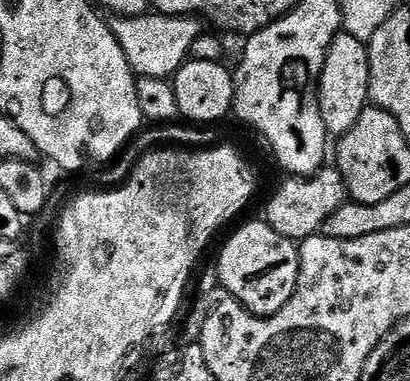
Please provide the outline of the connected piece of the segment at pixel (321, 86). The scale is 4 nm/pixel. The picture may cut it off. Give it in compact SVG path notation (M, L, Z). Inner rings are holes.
M341 31L332 40L331 46L324 53L324 65L318 81L318 99L320 113L326 130L333 137L345 136L358 122L358 118L369 107L368 83L370 82L370 66L368 65L368 49L365 41L354 38L349 32Z

